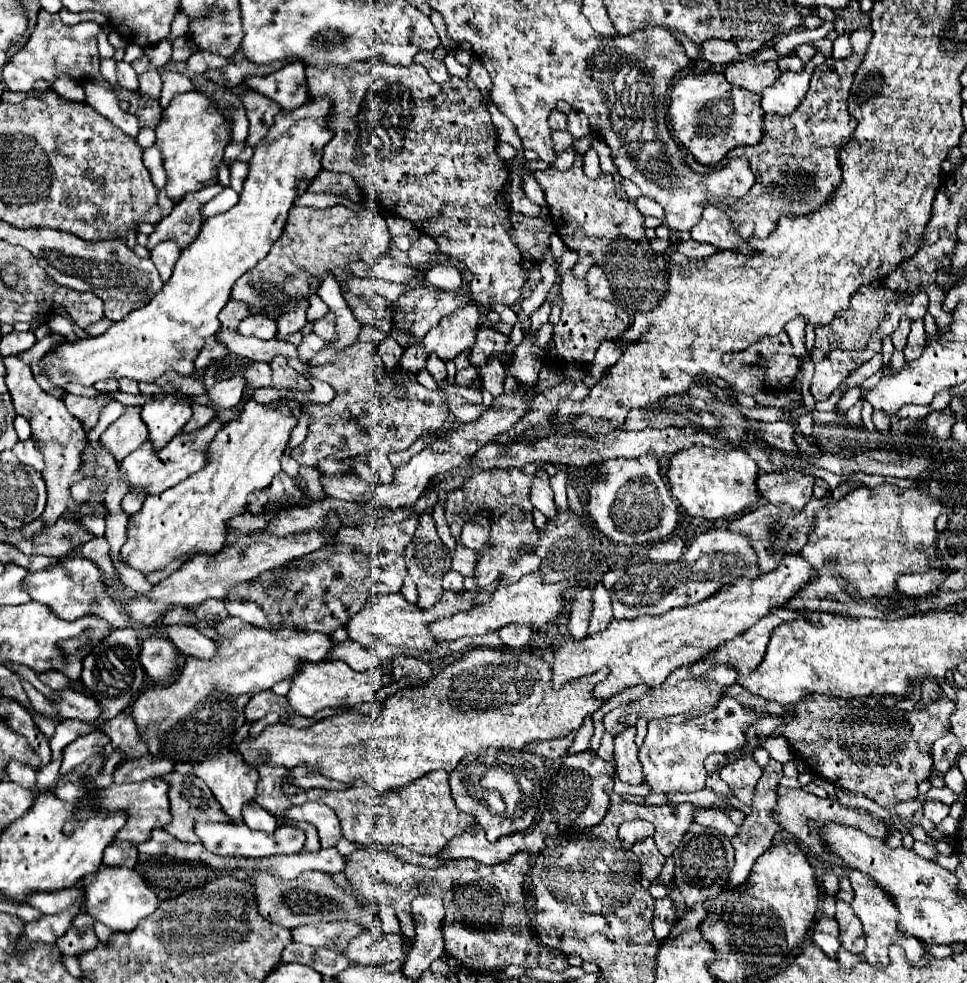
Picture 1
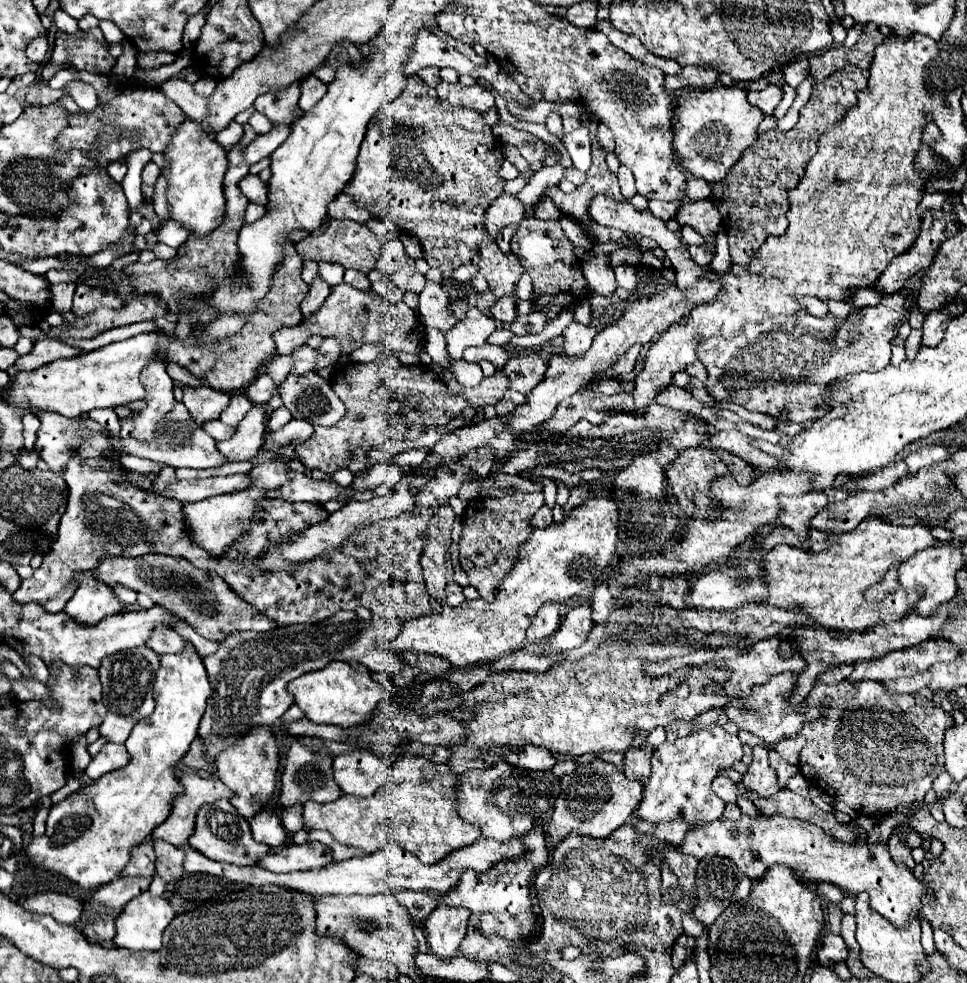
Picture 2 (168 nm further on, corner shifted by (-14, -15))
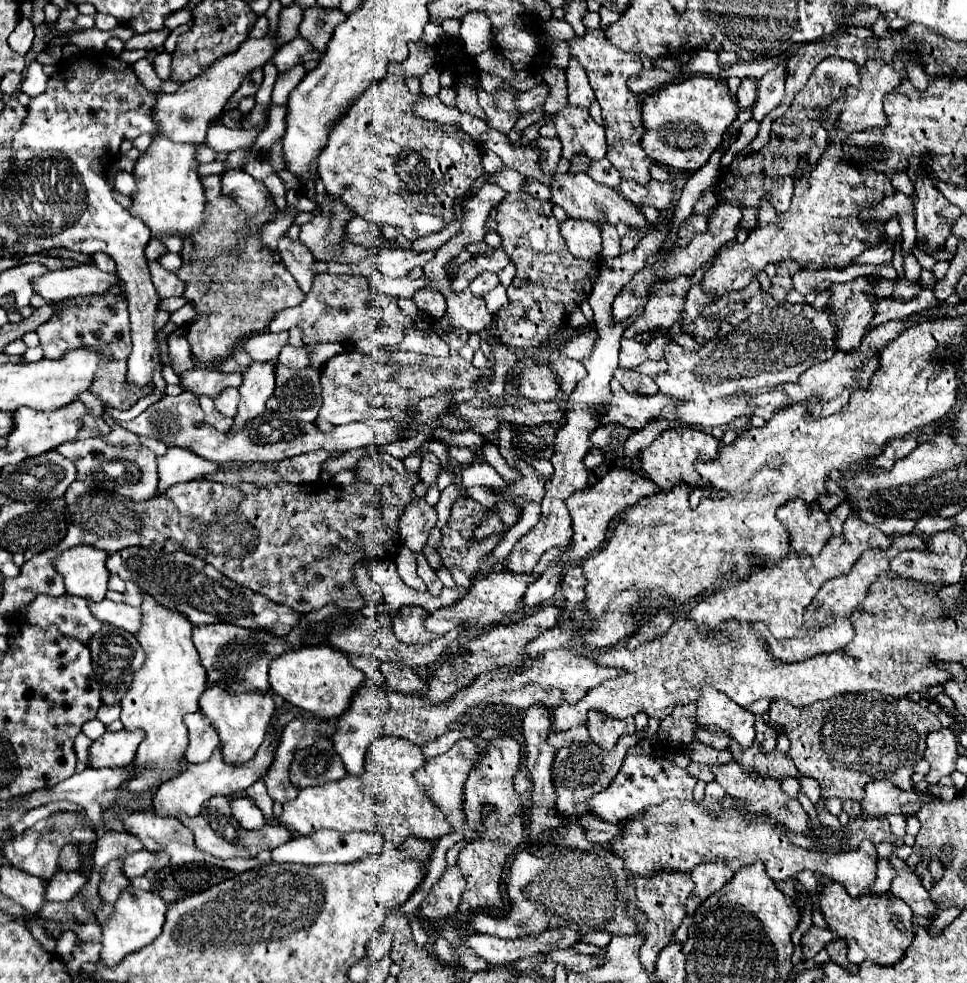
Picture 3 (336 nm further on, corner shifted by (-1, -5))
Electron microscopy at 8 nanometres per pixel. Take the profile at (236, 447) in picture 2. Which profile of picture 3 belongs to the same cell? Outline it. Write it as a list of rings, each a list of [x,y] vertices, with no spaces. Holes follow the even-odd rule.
[[[253,362],[249,370],[243,374],[243,384],[239,386],[241,400],[233,426],[229,428],[229,434],[239,432],[249,420],[265,412],[265,404],[273,396],[273,386],[275,386],[273,362],[265,362],[265,364]]]

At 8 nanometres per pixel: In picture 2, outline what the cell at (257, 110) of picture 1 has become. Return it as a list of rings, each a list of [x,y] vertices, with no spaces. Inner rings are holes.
[[[300,82],[290,84],[288,88],[280,88],[276,92],[268,92],[256,98],[254,108],[262,114],[266,114],[274,124],[288,122],[292,118],[292,112],[300,98]]]

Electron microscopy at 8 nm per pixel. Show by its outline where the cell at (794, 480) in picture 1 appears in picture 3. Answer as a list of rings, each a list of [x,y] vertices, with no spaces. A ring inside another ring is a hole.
[[[791,500],[777,510],[777,518],[789,534],[789,542],[797,554],[817,554],[821,546],[831,538],[827,514],[819,504],[805,504]]]

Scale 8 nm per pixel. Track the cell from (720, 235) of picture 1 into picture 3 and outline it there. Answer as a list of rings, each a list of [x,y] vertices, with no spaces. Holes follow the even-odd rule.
[[[621,180],[619,186],[621,194],[635,202],[635,204],[645,204],[645,206],[653,206],[657,210],[669,210],[675,204],[675,194],[677,194],[677,186],[673,182],[657,182],[651,180],[647,186],[635,184],[633,180]]]

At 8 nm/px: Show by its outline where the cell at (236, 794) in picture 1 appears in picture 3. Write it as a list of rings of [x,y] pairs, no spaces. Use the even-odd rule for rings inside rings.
[[[213,684],[199,698],[199,710],[211,724],[215,724],[223,760],[235,766],[235,764],[249,762],[259,750],[259,746],[263,744],[271,716],[275,714],[275,704],[273,698],[263,692],[231,694],[225,684]]]

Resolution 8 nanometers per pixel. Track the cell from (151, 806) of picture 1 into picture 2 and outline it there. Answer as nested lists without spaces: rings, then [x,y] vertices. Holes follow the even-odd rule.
[[[180,774],[184,784],[184,796],[174,800],[174,808],[166,822],[162,822],[154,832],[152,840],[166,840],[174,846],[182,846],[194,832],[196,814],[204,804],[214,804],[222,798],[234,798],[236,794],[222,784],[220,778],[202,778],[198,774]]]

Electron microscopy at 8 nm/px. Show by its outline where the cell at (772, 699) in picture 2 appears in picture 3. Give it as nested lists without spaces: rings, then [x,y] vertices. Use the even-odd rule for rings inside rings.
[[[703,688],[703,694],[697,700],[697,722],[701,726],[719,726],[729,732],[729,736],[735,738],[743,748],[751,746],[755,740],[755,714],[731,700],[729,704],[723,704],[721,698],[729,700],[725,694],[713,688]]]

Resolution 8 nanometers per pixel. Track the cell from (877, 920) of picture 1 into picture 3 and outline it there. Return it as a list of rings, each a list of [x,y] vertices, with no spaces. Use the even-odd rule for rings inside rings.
[[[827,884],[819,896],[819,908],[825,914],[829,930],[847,942],[847,956],[853,964],[863,960],[873,960],[881,966],[893,966],[903,958],[905,950],[913,938],[911,908],[895,896],[887,894],[865,894],[861,898],[851,898],[843,884]],[[879,904],[879,906],[877,906]],[[853,932],[853,934],[851,934]]]

